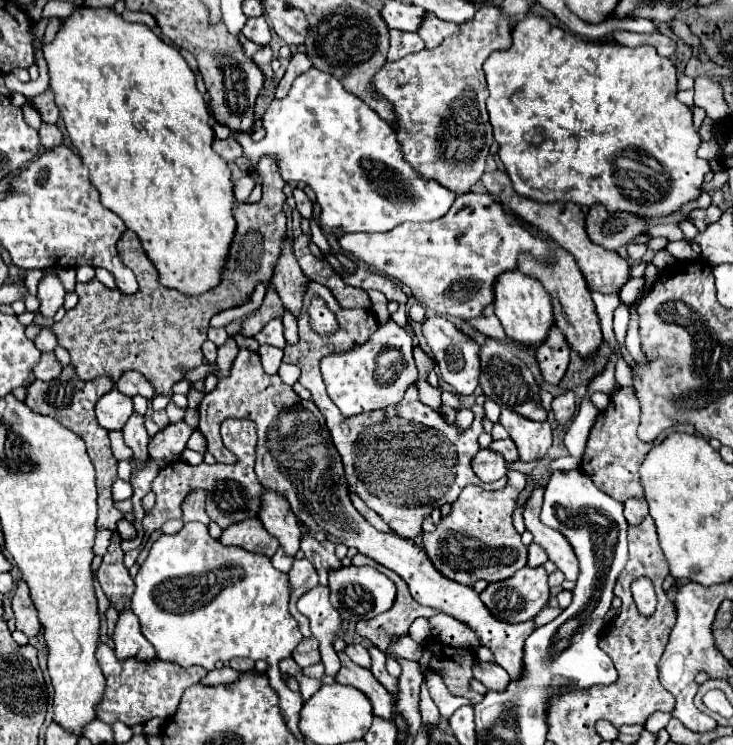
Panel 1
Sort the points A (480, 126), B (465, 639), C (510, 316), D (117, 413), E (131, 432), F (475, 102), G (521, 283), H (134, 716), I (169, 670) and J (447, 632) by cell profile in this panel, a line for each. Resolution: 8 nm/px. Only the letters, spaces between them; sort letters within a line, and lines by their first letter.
A F
B J
C G
D
E
H I

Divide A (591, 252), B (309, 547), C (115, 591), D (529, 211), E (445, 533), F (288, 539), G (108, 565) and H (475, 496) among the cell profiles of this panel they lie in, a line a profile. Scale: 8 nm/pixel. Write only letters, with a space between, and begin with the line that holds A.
A D
B
C G
E H
F

